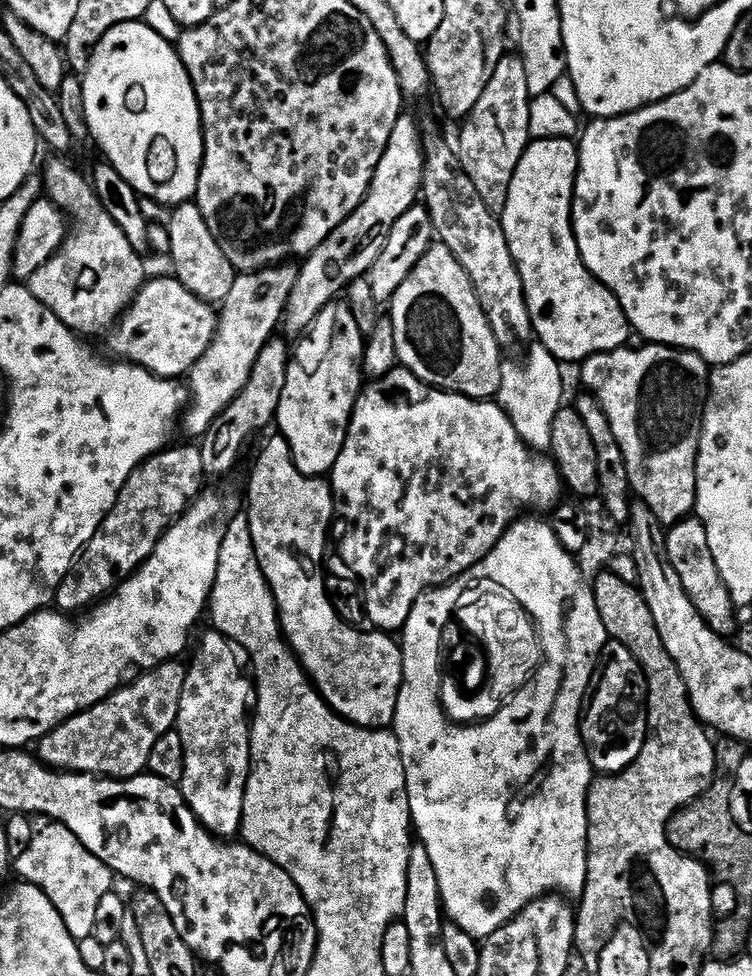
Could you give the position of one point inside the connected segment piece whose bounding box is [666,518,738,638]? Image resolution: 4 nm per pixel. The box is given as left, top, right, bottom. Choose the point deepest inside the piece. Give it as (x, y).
(686, 542)

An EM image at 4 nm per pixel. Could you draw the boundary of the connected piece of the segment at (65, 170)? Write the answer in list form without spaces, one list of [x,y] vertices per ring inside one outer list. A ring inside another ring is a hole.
[[[52,158],[42,171],[44,190],[47,199],[52,201],[55,208],[60,209],[65,217],[71,221],[71,235],[64,241],[64,245],[53,254],[50,262],[46,262],[37,270],[28,281],[26,286],[46,310],[50,310],[72,332],[81,337],[89,338],[95,332],[107,333],[119,321],[120,317],[127,312],[132,304],[132,299],[137,296],[146,283],[144,276],[144,259],[141,253],[130,246],[130,238],[118,230],[118,222],[106,214],[102,202],[96,197],[96,189],[76,168],[67,164],[67,159]]]

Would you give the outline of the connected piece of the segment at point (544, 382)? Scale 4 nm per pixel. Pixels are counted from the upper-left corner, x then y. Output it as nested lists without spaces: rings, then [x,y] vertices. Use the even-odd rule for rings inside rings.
[[[539,342],[533,343],[527,352],[528,357],[524,364],[503,365],[498,403],[510,418],[510,422],[514,422],[514,430],[518,430],[529,448],[548,450],[554,414],[558,414],[558,410],[565,403],[564,372],[560,369],[563,367],[561,361],[556,360],[554,354],[550,354],[550,350],[546,350]]]

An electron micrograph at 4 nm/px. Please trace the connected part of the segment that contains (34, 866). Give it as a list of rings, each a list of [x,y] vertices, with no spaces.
[[[48,822],[45,825],[44,829],[41,827],[37,831],[29,848],[22,853],[22,858],[14,861],[14,872],[20,875],[17,877],[23,883],[38,886],[38,890],[42,890],[42,894],[46,894],[46,898],[54,902],[54,910],[58,910],[58,914],[62,914],[62,922],[66,922],[66,930],[70,930],[72,937],[79,942],[92,936],[98,906],[102,903],[102,898],[113,891],[114,874],[102,862],[102,858],[94,858],[94,854],[90,854],[90,850],[86,850],[86,846],[82,846],[82,842],[78,842],[75,834],[66,830],[64,824]]]

